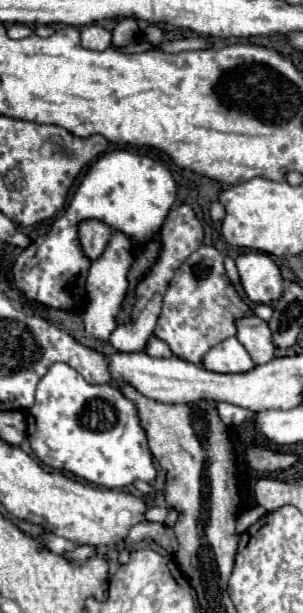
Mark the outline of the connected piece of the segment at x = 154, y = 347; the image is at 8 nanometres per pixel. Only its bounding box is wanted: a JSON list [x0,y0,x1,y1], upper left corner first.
[145,336,173,358]

